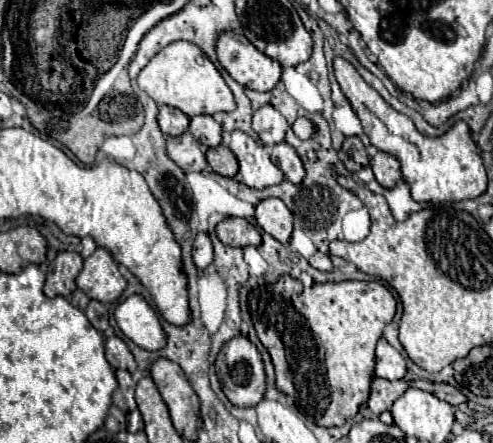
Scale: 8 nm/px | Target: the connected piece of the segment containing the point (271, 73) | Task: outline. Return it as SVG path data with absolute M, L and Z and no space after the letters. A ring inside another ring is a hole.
M223 32L217 40L217 56L223 68L245 88L269 92L281 80L281 64L259 52L241 34Z

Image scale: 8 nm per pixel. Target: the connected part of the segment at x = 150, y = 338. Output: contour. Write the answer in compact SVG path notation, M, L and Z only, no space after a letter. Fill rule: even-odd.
M129 296L115 310L117 326L127 338L145 350L159 350L165 346L165 332L157 314L141 296Z

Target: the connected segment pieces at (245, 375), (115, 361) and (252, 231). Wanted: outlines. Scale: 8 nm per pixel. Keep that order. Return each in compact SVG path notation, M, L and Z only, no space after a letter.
M245 336L231 338L219 352L217 362L217 376L221 380L223 392L235 406L257 406L265 396L265 366L261 352L255 344L251 344Z
M107 338L105 354L107 354L107 360L113 364L113 368L125 368L129 372L137 370L135 360L131 358L131 350L127 350L121 338Z
M225 218L217 224L217 236L227 246L259 246L261 234L245 218Z

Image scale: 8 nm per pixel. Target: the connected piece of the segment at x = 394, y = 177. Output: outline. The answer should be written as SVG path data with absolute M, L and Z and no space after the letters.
M377 152L371 158L371 168L375 174L375 180L383 186L383 188L391 188L401 180L401 170L399 170L399 162L397 158L393 158L391 154L385 152Z

